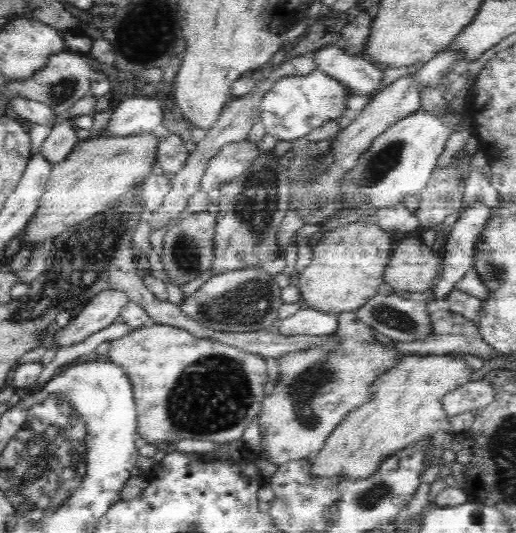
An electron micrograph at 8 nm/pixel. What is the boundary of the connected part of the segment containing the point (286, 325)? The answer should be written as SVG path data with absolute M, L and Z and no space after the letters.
M302 307L295 314L282 319L280 334L328 335L338 328L338 316L314 308Z

